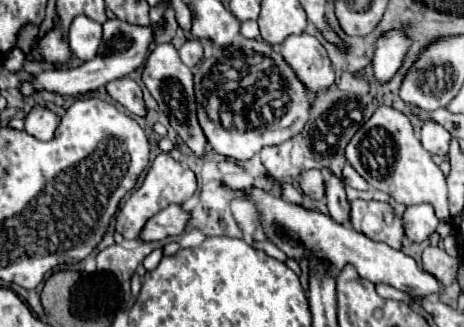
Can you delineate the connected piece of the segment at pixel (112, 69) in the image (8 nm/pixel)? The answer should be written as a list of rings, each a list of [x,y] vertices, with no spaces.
[[[107,19],[103,23],[103,41],[99,45],[99,53],[95,59],[79,65],[79,67],[71,67],[71,69],[53,69],[53,71],[41,71],[37,75],[33,75],[27,81],[21,81],[21,95],[29,97],[35,91],[49,91],[49,93],[59,93],[59,95],[83,95],[87,91],[95,91],[103,85],[107,85],[109,81],[121,79],[125,75],[129,75],[131,71],[135,71],[139,65],[143,65],[145,57],[147,57],[147,47],[153,41],[153,25],[147,27],[139,27],[139,25],[131,25],[127,21],[121,19]]]

